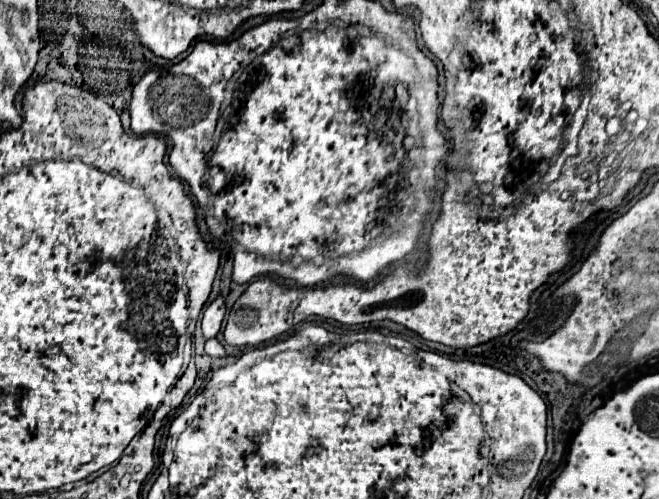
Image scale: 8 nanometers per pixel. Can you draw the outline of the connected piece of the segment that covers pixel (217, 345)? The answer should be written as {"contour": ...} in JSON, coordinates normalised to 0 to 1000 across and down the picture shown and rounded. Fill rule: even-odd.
{"contour":[[[320,677],[311,685],[311,705],[320,713],[320,717],[338,717],[341,713],[341,697],[335,693],[335,685],[329,677]]]}

